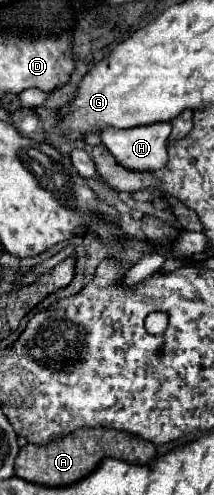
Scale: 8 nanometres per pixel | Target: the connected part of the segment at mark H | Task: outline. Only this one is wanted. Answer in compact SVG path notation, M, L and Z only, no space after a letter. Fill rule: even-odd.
M150 124L130 130L106 128L102 132L102 144L120 166L134 172L156 172L168 162L168 136L170 124Z

